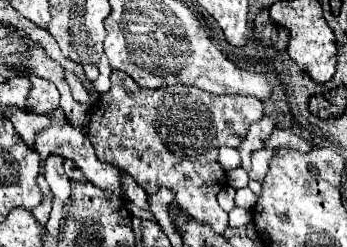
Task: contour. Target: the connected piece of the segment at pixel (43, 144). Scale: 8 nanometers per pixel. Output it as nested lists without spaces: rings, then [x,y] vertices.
[[[62,125],[62,127],[48,127],[44,129],[42,133],[38,133],[36,137],[36,151],[40,155],[40,159],[44,161],[48,155],[60,155],[64,159],[70,159],[74,161],[74,165],[86,175],[86,179],[90,183],[94,183],[96,187],[104,189],[104,191],[112,191],[116,195],[122,195],[124,197],[124,187],[120,187],[120,169],[112,163],[104,163],[96,157],[94,149],[92,149],[92,143],[88,139],[86,133],[82,133],[80,129],[72,127],[72,125]]]

